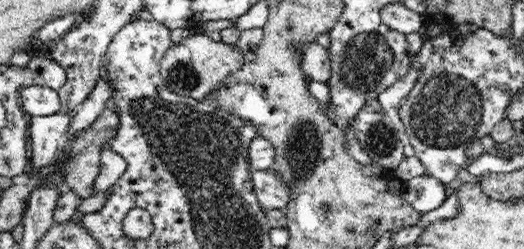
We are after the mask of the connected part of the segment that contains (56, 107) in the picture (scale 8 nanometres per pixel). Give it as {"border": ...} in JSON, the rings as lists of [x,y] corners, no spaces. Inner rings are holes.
{"border":[[[34,85],[19,90],[22,108],[32,117],[47,117],[61,110],[57,90],[48,86]]]}

